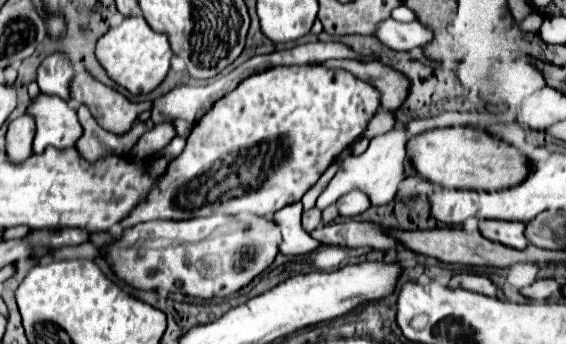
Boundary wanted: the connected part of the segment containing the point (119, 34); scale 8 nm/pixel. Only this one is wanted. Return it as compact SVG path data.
M137 16L137 18L125 18L119 26L109 28L97 40L95 56L97 56L99 64L103 66L103 70L107 72L107 76L115 84L123 86L131 94L149 94L167 76L169 60L171 60L173 52L169 48L167 36L159 34L159 32L153 32L149 28L149 24L145 22L145 18Z

